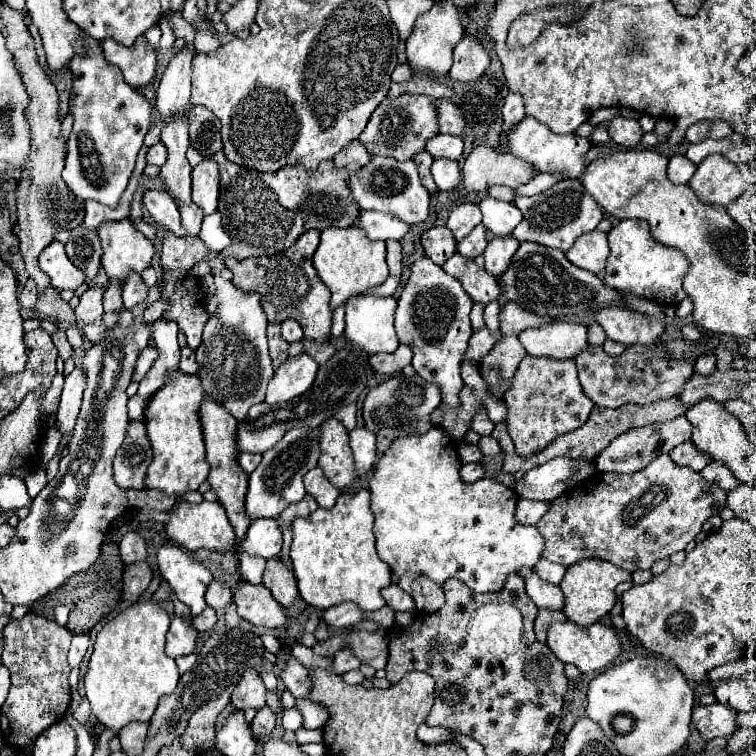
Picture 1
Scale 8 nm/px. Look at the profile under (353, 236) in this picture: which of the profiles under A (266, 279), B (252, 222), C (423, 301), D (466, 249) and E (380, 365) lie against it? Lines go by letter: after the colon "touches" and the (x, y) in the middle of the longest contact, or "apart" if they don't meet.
A: touches (319, 276)
B: touches (337, 227)
C: apart
D: apart
E: apart

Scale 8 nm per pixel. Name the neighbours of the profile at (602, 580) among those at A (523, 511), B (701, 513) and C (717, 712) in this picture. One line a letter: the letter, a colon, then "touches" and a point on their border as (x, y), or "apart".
A: apart
B: touches (601, 559)
C: apart

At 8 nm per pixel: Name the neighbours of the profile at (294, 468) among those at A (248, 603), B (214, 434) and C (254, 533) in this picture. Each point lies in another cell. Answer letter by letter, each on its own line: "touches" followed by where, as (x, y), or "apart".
A: apart
B: touches (244, 500)
C: touches (265, 517)

